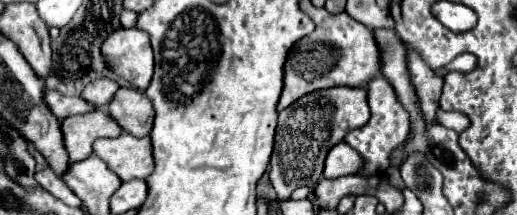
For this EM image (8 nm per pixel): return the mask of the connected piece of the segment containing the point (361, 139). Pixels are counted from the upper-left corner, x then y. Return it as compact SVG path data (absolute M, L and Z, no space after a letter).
M384 77L370 81L366 89L368 89L368 103L372 109L372 117L364 127L350 131L344 141L364 157L364 169L360 171L360 175L372 177L372 175L382 175L388 169L390 151L396 149L406 139L410 125L408 125L408 111L404 109L404 105L400 105L392 85L384 85Z

